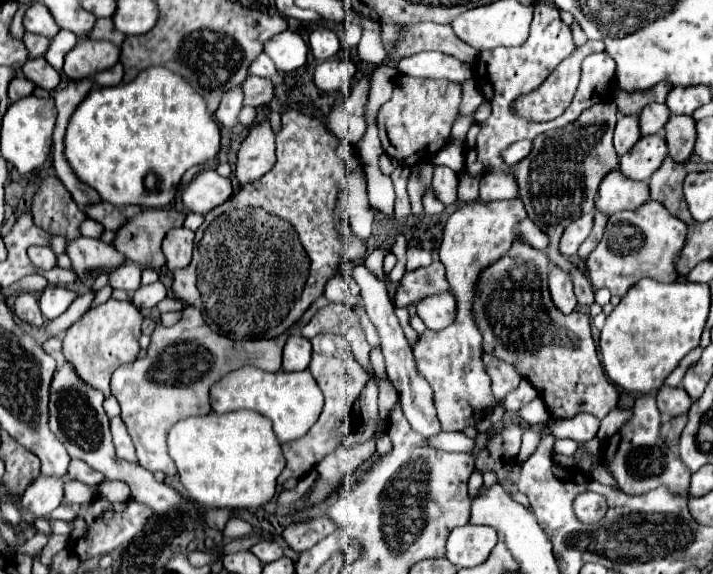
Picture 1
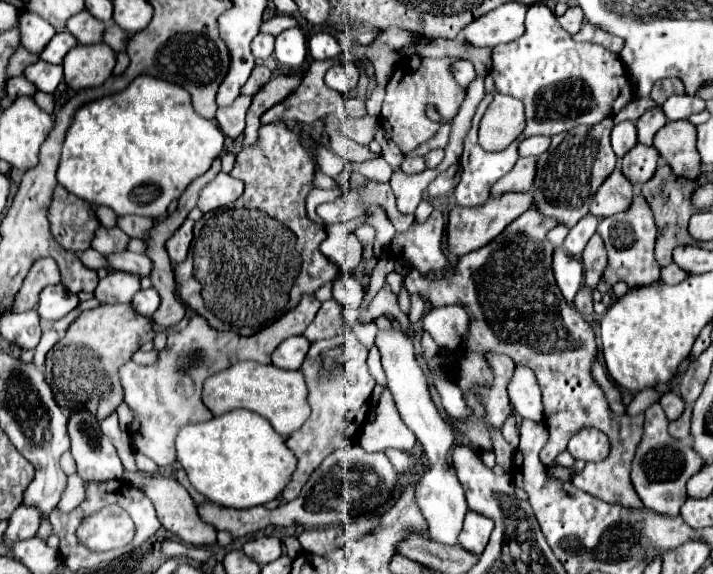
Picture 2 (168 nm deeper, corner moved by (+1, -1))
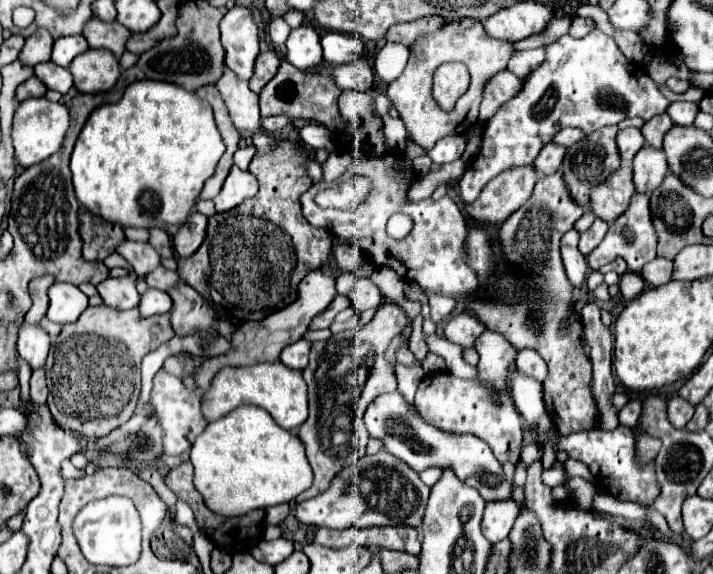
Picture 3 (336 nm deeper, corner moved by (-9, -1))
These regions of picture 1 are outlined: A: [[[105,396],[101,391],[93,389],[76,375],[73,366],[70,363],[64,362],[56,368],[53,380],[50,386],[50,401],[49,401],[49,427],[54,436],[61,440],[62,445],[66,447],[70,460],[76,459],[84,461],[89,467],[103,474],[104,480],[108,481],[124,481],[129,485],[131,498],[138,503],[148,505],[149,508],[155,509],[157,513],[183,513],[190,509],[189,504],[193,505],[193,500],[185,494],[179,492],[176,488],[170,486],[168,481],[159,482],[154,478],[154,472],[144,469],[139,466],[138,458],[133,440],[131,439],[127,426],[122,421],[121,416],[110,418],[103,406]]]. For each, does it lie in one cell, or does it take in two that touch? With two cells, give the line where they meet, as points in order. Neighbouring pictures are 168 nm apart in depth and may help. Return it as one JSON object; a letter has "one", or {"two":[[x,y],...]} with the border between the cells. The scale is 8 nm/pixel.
{"A":{"two":[[110,418],[109,430],[115,453],[121,459],[137,464]]}}

